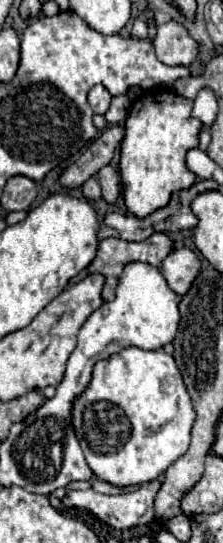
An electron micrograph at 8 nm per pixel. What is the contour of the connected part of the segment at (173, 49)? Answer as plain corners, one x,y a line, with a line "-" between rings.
173,20
157,26
153,48
157,58
167,66
189,66
197,58
197,42

